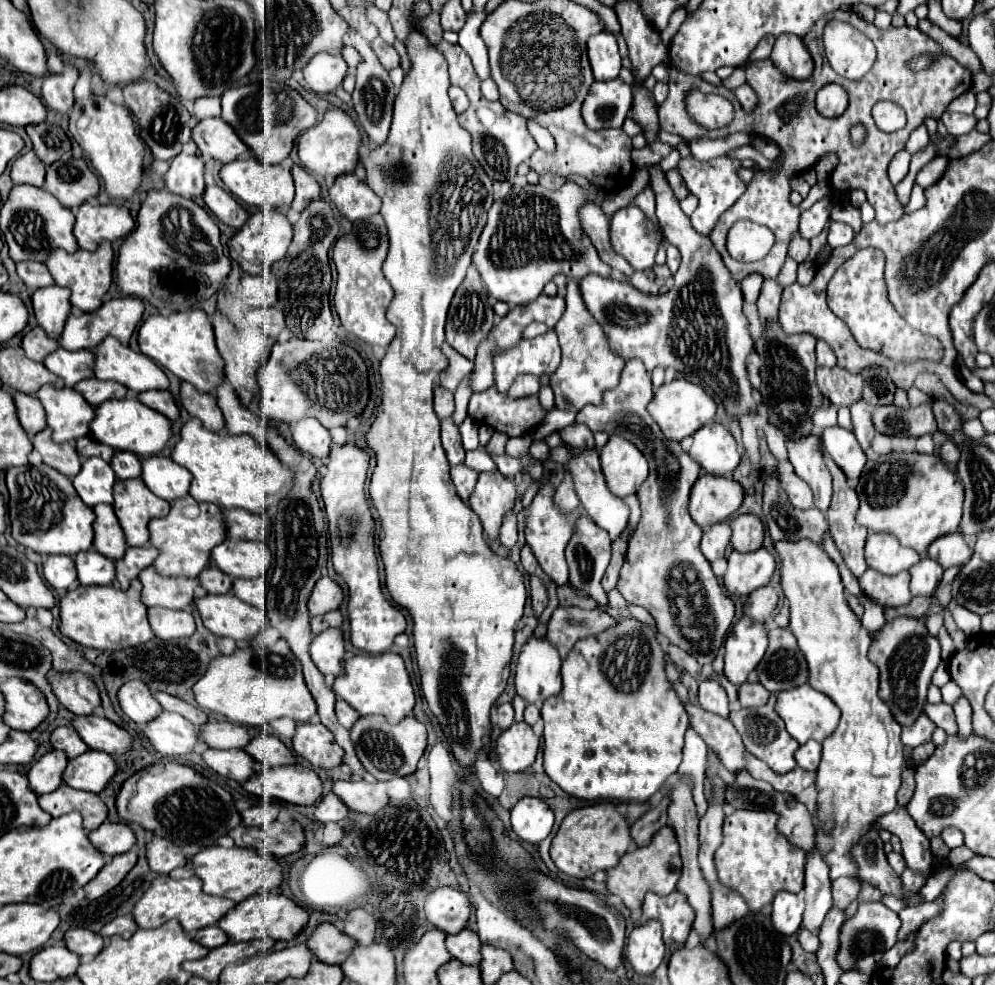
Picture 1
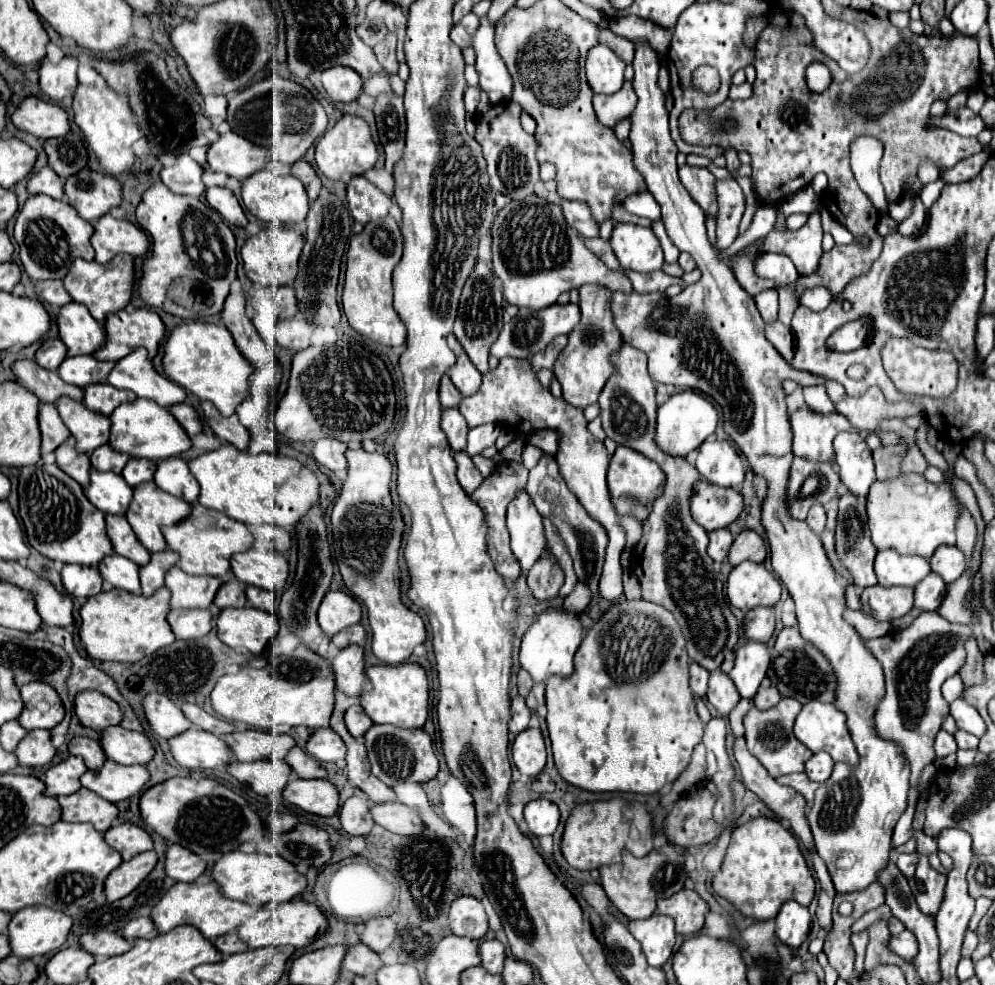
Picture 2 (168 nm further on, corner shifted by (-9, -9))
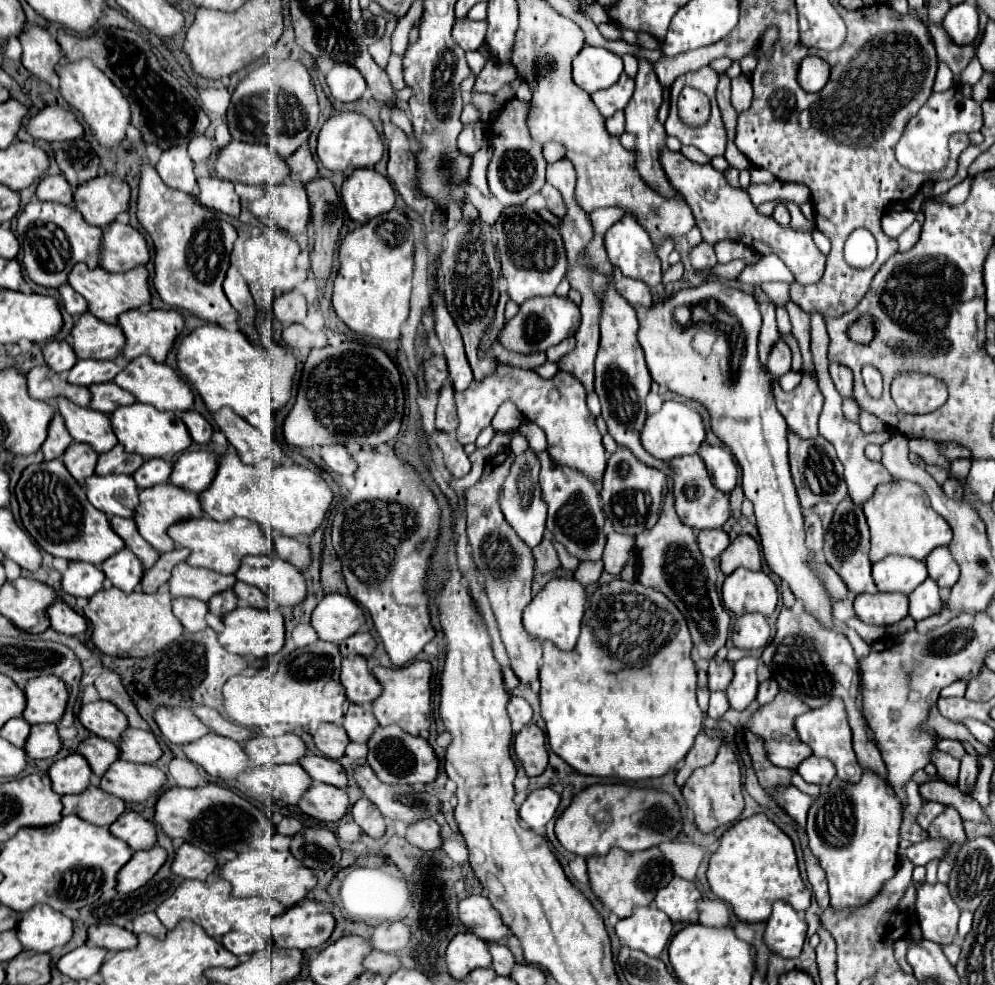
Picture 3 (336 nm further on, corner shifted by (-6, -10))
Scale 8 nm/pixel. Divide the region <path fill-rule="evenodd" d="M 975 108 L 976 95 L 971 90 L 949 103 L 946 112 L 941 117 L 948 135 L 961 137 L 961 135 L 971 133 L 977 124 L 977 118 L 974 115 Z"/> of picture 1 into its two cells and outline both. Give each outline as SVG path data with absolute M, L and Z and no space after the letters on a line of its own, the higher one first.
M968 90L967 93L961 94L961 96L955 98L946 111L962 113L962 114L974 114L974 110L976 108L976 95Z
M946 111L941 118L948 135L953 135L953 137L961 137L961 135L971 133L977 124L977 118L974 114Z

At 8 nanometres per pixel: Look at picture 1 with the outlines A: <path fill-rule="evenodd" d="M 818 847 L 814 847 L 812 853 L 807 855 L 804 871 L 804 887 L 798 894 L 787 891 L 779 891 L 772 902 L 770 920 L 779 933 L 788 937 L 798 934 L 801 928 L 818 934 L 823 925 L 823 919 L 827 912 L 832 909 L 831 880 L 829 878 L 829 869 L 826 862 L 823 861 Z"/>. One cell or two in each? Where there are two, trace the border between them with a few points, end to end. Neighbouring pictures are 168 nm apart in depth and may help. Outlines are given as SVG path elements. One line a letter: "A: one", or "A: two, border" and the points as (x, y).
A: two, border (801, 891), (805, 903), (801, 927)

